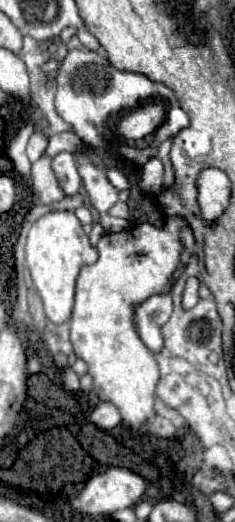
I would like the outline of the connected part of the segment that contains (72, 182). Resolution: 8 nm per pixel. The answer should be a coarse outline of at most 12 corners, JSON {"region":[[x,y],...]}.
{"region":[[59,152],[51,170],[67,196],[81,186],[75,156]]}

